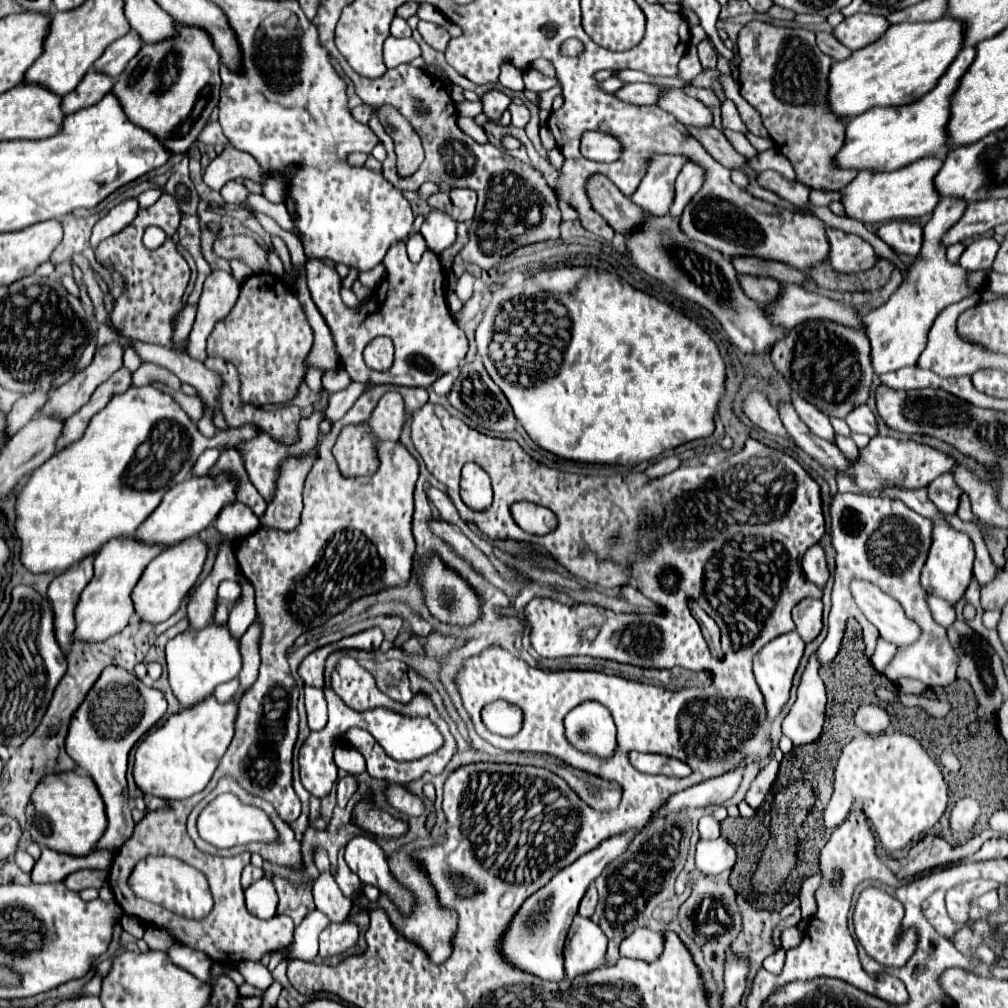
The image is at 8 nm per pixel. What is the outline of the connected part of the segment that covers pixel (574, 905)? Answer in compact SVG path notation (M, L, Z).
M622 834L618 838L606 840L602 846L580 856L574 864L556 872L554 878L544 888L540 888L536 894L532 894L522 904L518 914L514 916L514 922L510 924L506 938L502 938L504 956L510 962L514 962L516 966L522 966L522 970L532 972L534 976L538 976L542 980L560 982L564 978L562 948L564 948L564 940L566 940L568 928L572 924L572 918L578 912L578 904L580 904L586 888L590 886L590 882L594 882L600 876L600 872L604 870L604 866L608 862L612 862L616 856L626 852L632 838L634 838L634 834Z

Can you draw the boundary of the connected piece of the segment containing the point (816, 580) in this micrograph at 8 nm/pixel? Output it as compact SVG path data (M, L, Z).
M814 544L806 550L806 554L802 558L802 570L804 570L804 576L816 586L824 586L828 582L830 574L828 574L824 550L820 544Z

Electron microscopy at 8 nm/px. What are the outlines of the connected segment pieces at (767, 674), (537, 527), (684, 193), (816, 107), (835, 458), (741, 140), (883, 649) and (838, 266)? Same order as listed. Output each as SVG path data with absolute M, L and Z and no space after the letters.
M788 632L788 634L782 634L778 638L774 638L772 642L768 642L756 656L754 656L754 676L756 676L756 682L760 686L760 692L764 696L764 704L766 704L766 722L774 720L784 704L788 702L788 696L790 696L790 688L792 688L792 678L794 678L794 672L802 660L802 654L804 654L804 640L800 638L798 632Z
M514 502L510 506L510 514L514 518L514 522L528 534L534 536L544 536L550 534L556 526L556 518L550 510L546 510L544 506L532 504L532 502Z
M694 162L684 164L684 168L680 170L680 174L676 178L676 198L670 208L670 216L674 216L674 218L682 216L682 210L686 208L690 198L700 190L702 182L704 182L702 168L694 166Z
M758 20L738 34L740 94L760 112L762 124L778 150L792 162L796 180L816 190L848 186L858 170L838 168L834 156L844 146L848 120L838 118L828 104L828 74L832 58L818 50L816 36L804 28L776 28Z
M780 402L778 412L780 412L780 420L782 420L784 428L790 432L790 436L796 440L796 444L806 454L810 454L822 466L842 466L844 454L830 440L824 440L824 438L812 434L788 402Z
M724 130L724 134L726 134L726 138L730 138L732 146L734 146L742 156L746 156L746 158L754 158L754 156L758 154L758 150L748 142L748 138L746 138L744 134L740 134L740 132L732 132L732 130Z
M880 637L871 657L871 663L878 672L883 673L884 668L891 661L894 654L896 654L896 646L892 643L883 642L883 638Z
M826 228L826 236L830 242L828 260L838 272L854 274L858 270L864 270L864 264L874 264L878 260L874 248L856 234Z

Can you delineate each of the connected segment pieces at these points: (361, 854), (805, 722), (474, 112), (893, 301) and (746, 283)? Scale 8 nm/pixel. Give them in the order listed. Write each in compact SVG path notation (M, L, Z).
M354 836L346 844L344 858L346 858L350 870L358 874L360 882L372 884L378 890L388 890L394 904L402 912L410 912L414 898L410 892L400 888L392 880L392 876L388 872L388 864L386 864L386 854L382 852L382 848L374 840L370 840L368 836Z
M814 652L806 664L798 686L798 698L792 710L782 720L782 734L786 734L794 746L816 742L822 734L824 710L826 710L826 688L818 674L820 660Z
M465 100L456 104L456 107L459 116L476 117L483 112L483 106L480 100L476 102Z
M944 196L938 202L932 220L924 226L922 252L916 264L908 266L908 274L902 286L890 296L886 304L862 314L862 326L870 340L870 360L874 374L880 376L904 366L916 366L918 354L922 354L922 346L926 346L926 330L930 330L938 312L974 292L966 286L968 272L958 264L946 262L946 248L942 246L942 234L946 234L946 230L950 230L950 226L960 220L966 206L966 200L950 196Z
M738 276L740 288L746 290L746 296L758 300L758 304L768 304L778 298L780 284L772 278L758 278L758 276Z

